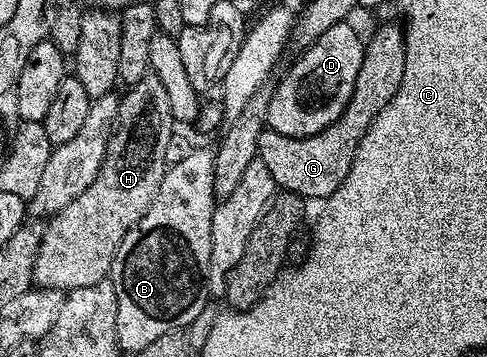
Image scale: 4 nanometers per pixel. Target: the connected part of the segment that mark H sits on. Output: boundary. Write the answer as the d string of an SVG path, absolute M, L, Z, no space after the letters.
M147 73L140 81L131 84L130 91L118 101L118 117L114 131L110 135L110 144L102 162L96 181L80 193L64 209L60 209L45 224L46 232L40 241L40 253L34 266L34 283L40 287L51 287L63 293L69 293L84 285L96 285L111 274L114 258L124 241L124 237L133 227L138 226L144 213L152 205L160 189L160 181L166 176L166 154L168 141L176 134L176 124L172 117L172 105L168 105L168 92L164 89L160 77Z

